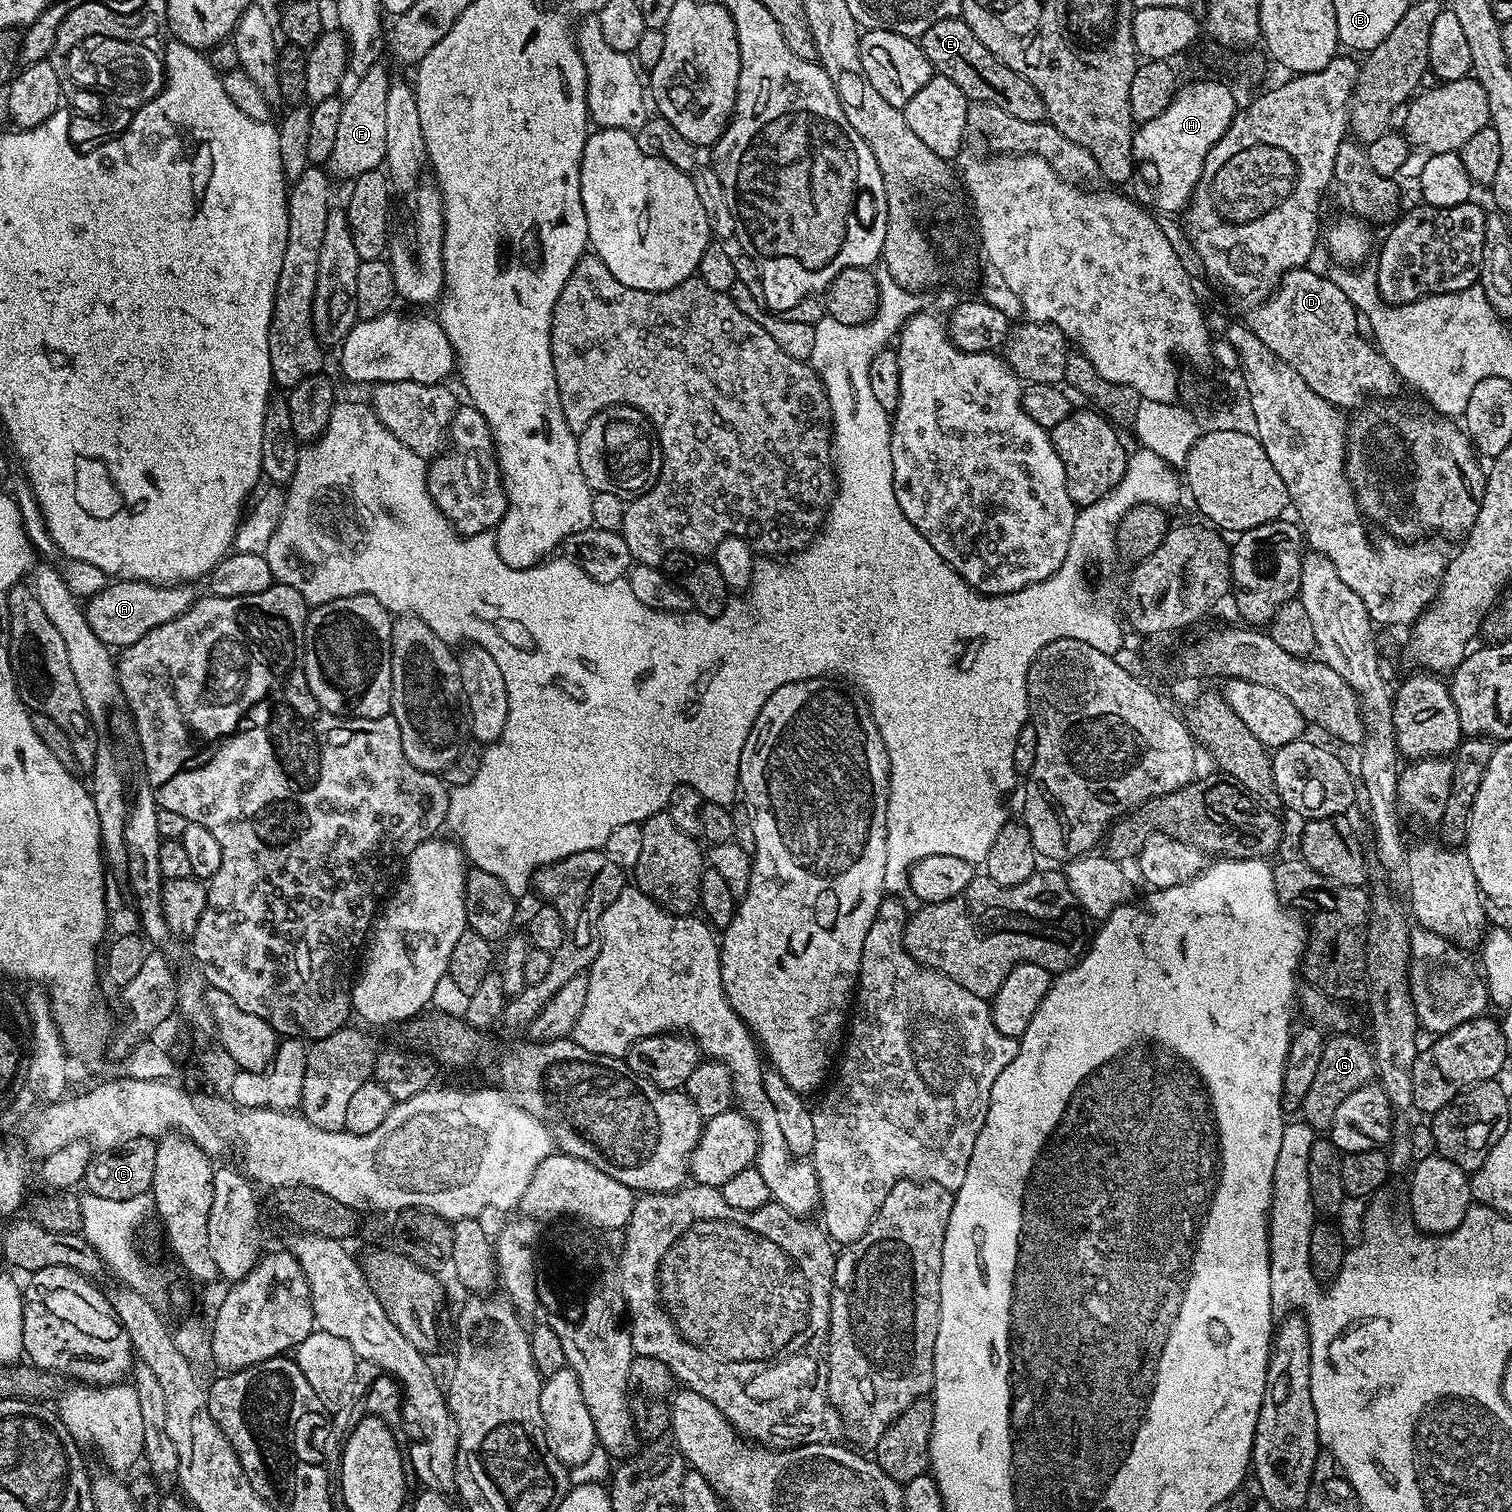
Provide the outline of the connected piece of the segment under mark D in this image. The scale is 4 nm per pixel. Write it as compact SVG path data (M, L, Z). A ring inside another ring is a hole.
M1292 268L1285 273L1271 293L1249 312L1248 328L1278 358L1293 366L1310 390L1341 410L1355 409L1370 397L1391 397L1388 395L1398 385L1396 372L1379 349L1360 334L1360 316L1350 298L1327 275L1319 276L1310 269Z

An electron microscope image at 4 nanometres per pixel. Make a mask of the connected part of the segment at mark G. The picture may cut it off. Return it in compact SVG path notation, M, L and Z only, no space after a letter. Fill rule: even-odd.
M1332 1034L1324 1041L1322 1058L1315 1071L1314 1082L1307 1091L1302 1107L1302 1119L1314 1130L1328 1130L1334 1122L1338 1106L1342 1105L1350 1094L1369 1083L1374 1076L1374 1057L1372 1049L1356 1036Z

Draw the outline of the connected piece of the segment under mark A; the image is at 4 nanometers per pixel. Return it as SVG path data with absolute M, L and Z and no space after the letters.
M116 580L109 582L101 592L87 597L86 615L90 630L102 638L102 642L113 650L130 647L142 634L150 634L154 626L178 618L192 605L193 585L188 582L179 584L151 584L142 580Z

